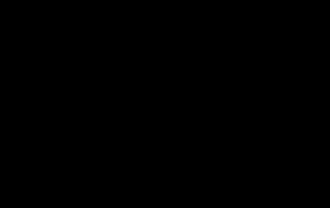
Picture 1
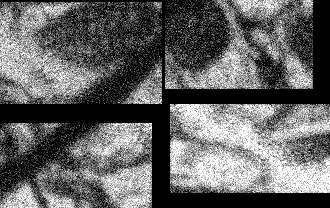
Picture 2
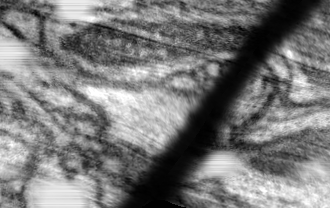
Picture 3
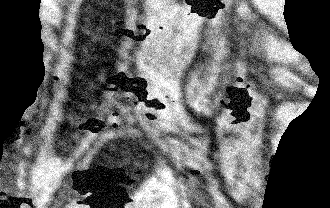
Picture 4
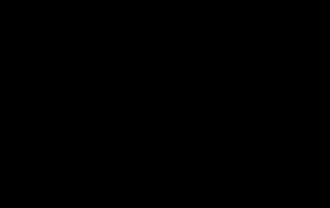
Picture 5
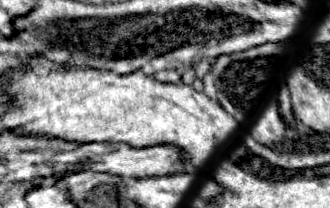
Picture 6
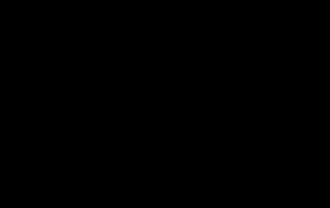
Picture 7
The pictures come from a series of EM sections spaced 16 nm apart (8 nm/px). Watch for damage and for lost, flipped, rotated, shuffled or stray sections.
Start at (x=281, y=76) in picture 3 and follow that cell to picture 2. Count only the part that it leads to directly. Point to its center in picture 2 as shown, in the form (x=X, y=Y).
(x=263, y=38)

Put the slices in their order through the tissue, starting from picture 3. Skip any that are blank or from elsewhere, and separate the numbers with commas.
3, 2, 4, 6

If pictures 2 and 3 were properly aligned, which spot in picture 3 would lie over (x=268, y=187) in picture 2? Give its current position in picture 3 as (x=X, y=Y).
(x=219, y=187)

